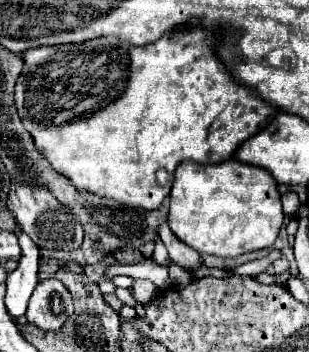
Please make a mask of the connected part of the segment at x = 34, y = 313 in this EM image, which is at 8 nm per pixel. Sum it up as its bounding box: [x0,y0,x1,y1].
[26,279,74,331]

